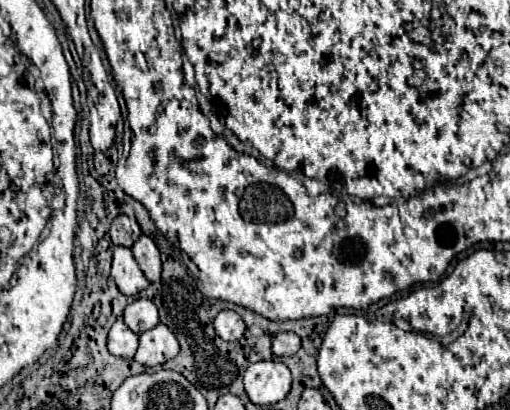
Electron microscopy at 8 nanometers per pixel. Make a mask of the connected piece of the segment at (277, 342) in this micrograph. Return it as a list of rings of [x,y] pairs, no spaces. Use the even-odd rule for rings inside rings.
[[[282,332],[282,334],[274,336],[274,340],[272,340],[272,352],[276,356],[292,356],[292,354],[296,354],[300,350],[300,344],[302,344],[302,340],[300,340],[298,334],[294,334],[294,332]]]

